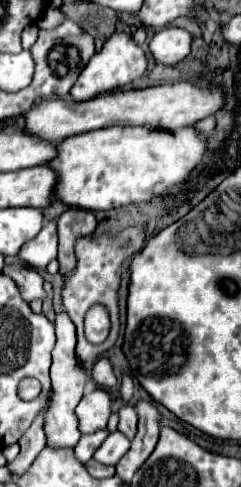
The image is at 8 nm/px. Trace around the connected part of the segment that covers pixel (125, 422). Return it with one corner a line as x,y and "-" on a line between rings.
125,405
119,409
119,427
117,427
129,441
137,433
137,413
131,405

